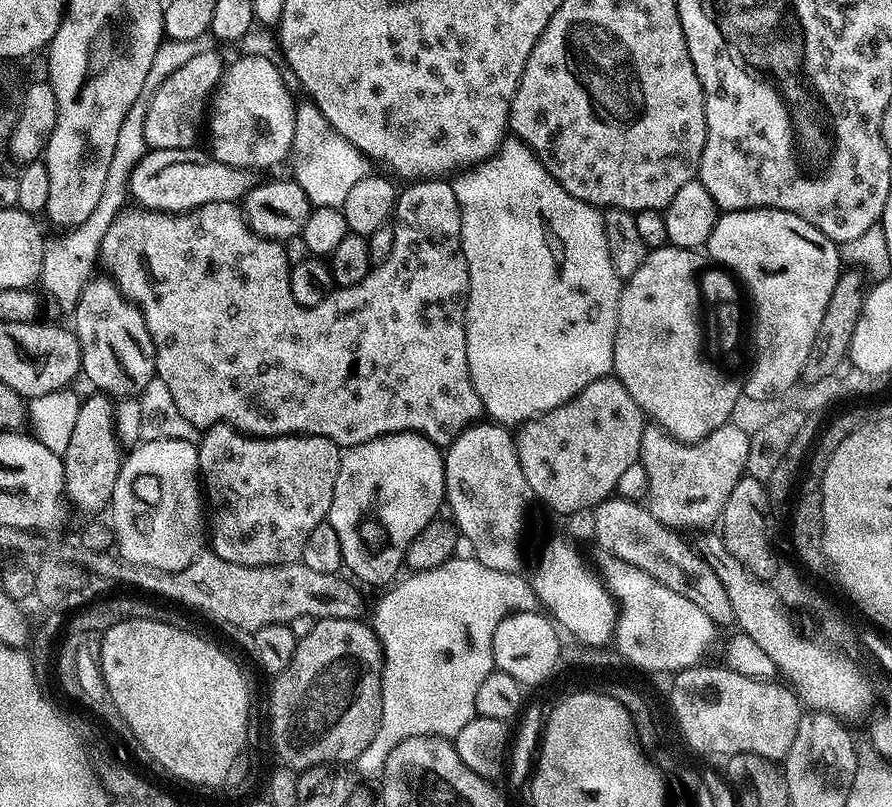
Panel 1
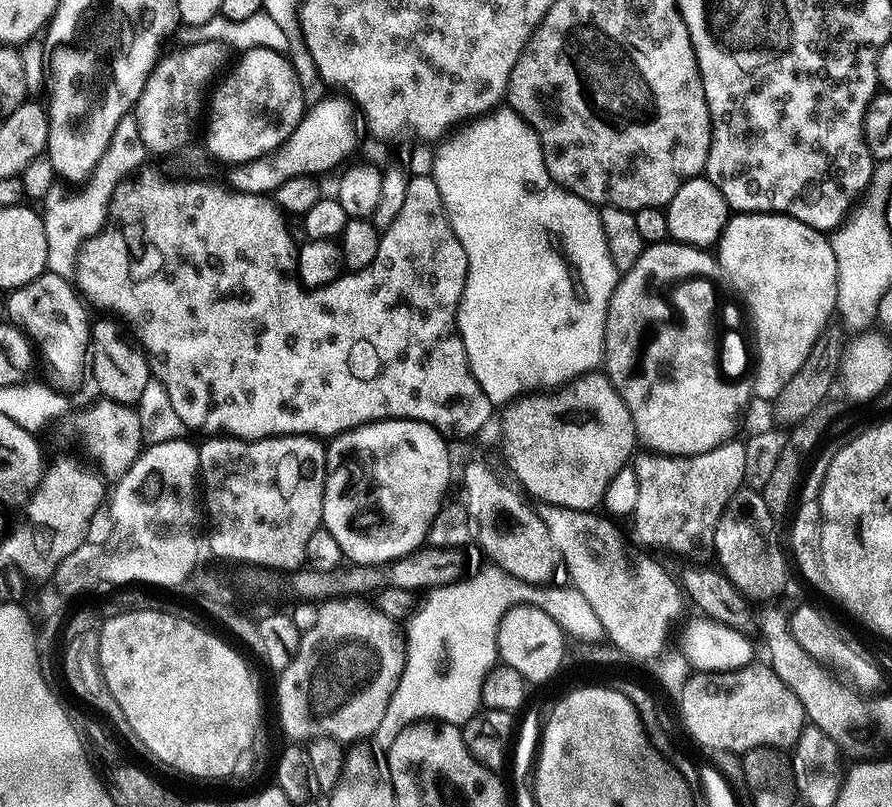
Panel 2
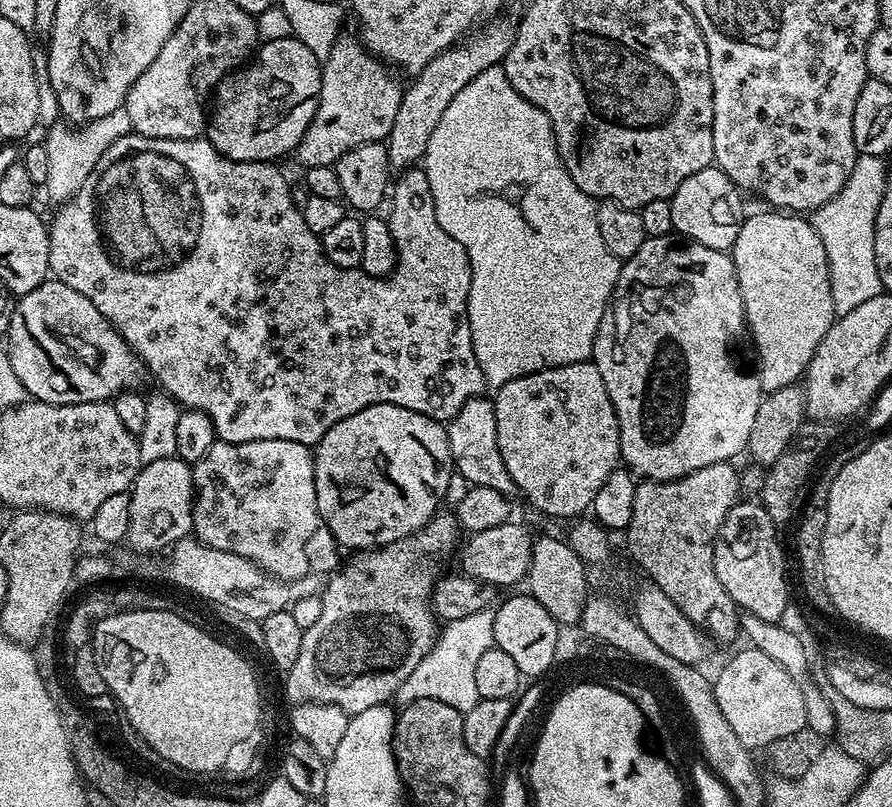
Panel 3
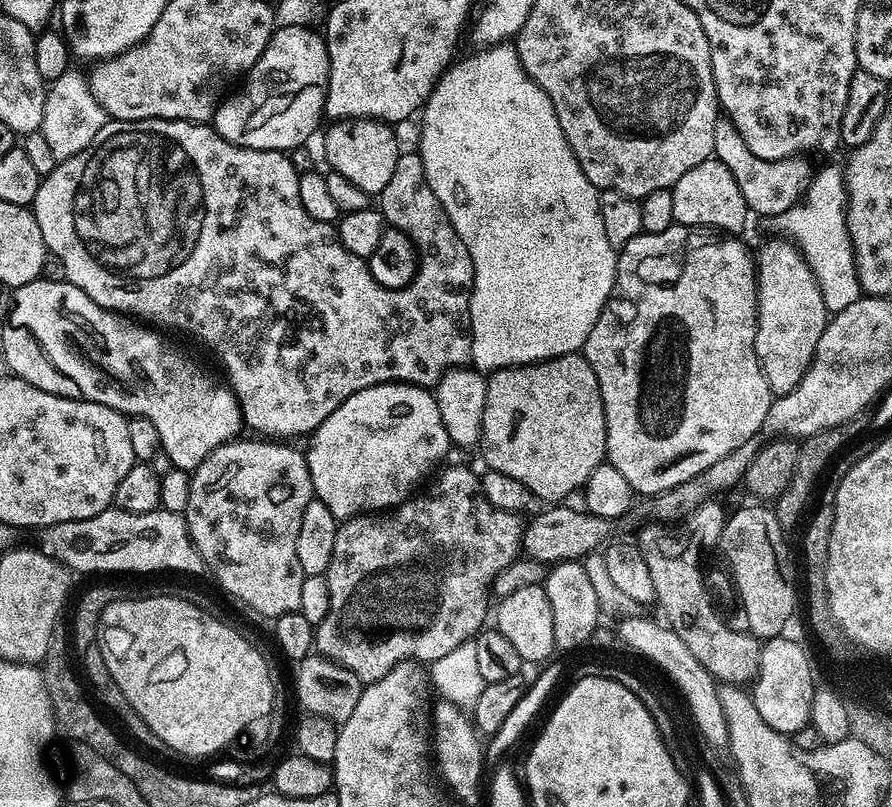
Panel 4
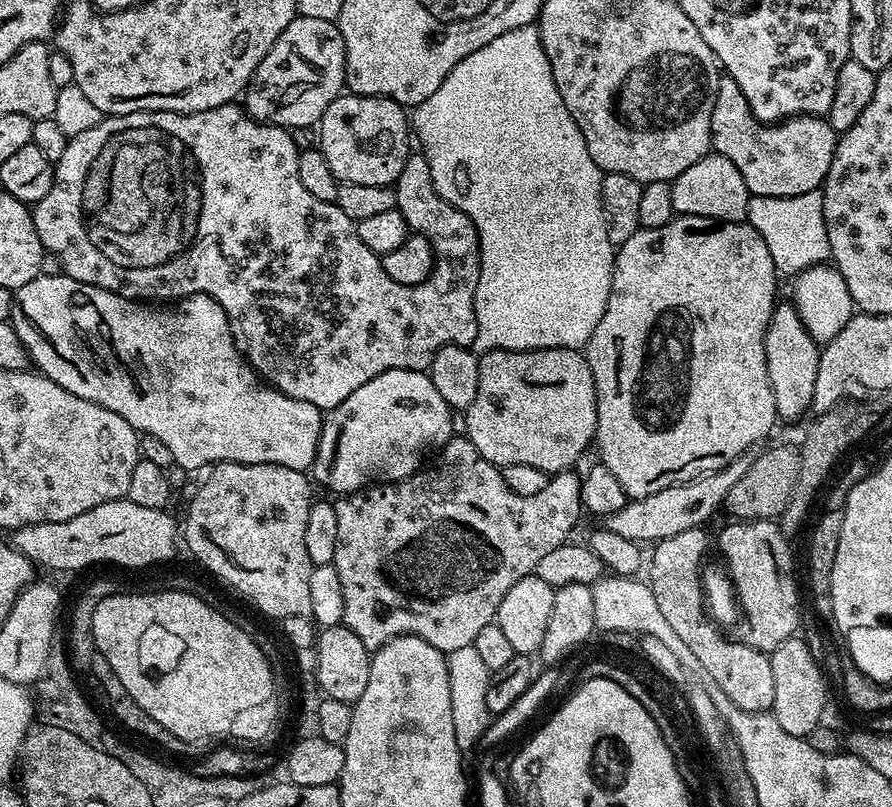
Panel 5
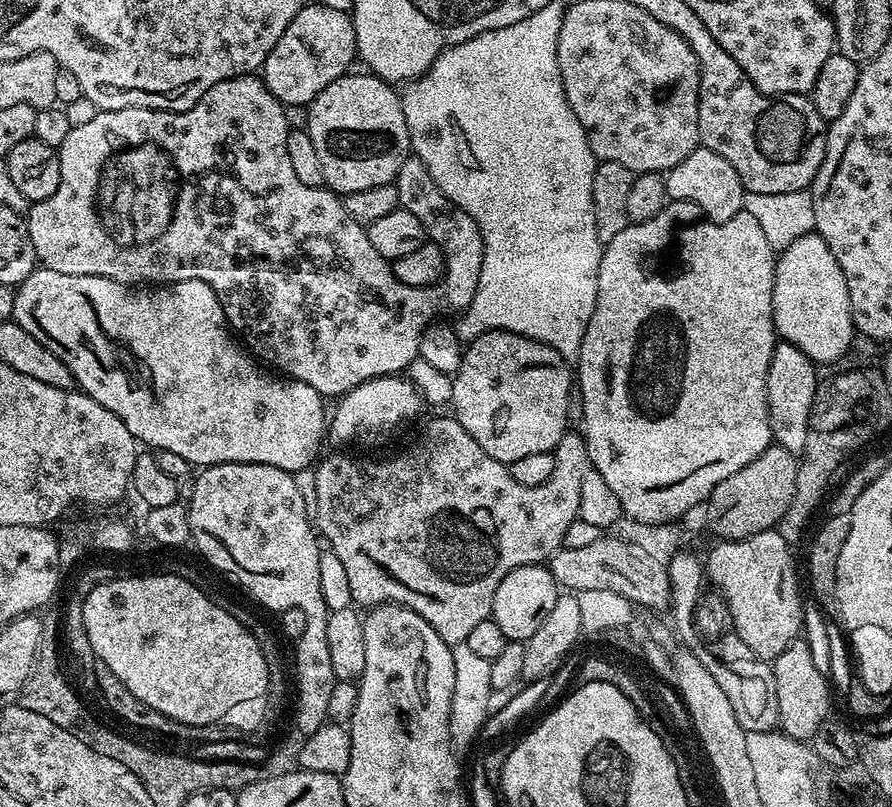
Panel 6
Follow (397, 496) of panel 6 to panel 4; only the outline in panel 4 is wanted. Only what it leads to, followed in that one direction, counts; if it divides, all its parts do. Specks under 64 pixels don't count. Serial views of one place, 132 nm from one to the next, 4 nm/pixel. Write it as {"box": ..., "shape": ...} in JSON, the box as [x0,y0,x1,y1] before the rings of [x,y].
{"box":[314,468,526,682],"shape":[[[448,468],[444,473],[441,471],[439,473],[440,481],[437,482],[436,485],[433,486],[432,489],[429,490],[425,496],[420,496],[421,494],[413,495],[411,498],[404,501],[403,504],[399,504],[398,507],[393,508],[391,510],[385,510],[379,514],[365,514],[363,516],[354,516],[350,520],[343,521],[342,527],[344,528],[334,540],[334,551],[332,554],[332,563],[328,565],[328,571],[326,573],[328,578],[328,589],[330,590],[330,606],[328,607],[328,612],[325,614],[323,618],[321,618],[319,624],[315,625],[314,628],[314,648],[319,655],[324,656],[327,660],[333,660],[336,664],[341,664],[344,668],[349,668],[351,672],[360,679],[361,682],[371,682],[373,680],[377,680],[378,678],[382,678],[386,674],[390,674],[392,670],[396,666],[398,666],[404,660],[414,660],[417,662],[431,662],[437,660],[438,658],[442,658],[446,654],[450,654],[450,650],[454,650],[458,646],[462,646],[463,644],[469,643],[485,627],[484,619],[489,619],[490,616],[490,608],[488,612],[488,592],[490,596],[490,589],[495,585],[496,580],[504,573],[504,571],[509,568],[510,565],[515,563],[518,557],[522,552],[522,541],[524,539],[524,534],[526,531],[525,525],[520,525],[521,517],[514,512],[506,512],[502,508],[497,508],[495,505],[491,503],[484,495],[482,491],[482,480],[478,475],[475,476],[474,473],[471,472],[468,468]]]}

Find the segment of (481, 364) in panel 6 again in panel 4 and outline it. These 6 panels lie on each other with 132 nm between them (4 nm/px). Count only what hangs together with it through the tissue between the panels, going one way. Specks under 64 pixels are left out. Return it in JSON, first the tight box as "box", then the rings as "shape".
{"box":[482,352,608,502],"shape":[[[571,352],[558,358],[543,360],[537,364],[520,364],[517,368],[500,368],[497,372],[488,376],[488,393],[486,394],[486,410],[484,411],[484,427],[482,429],[482,440],[496,456],[501,456],[505,464],[500,464],[498,471],[509,476],[511,481],[518,480],[522,484],[529,484],[538,495],[548,502],[564,502],[571,492],[576,492],[585,487],[594,474],[594,470],[599,464],[605,463],[606,453],[608,451],[608,419],[604,413],[604,398],[600,393],[600,378],[597,369],[592,369],[590,361],[584,357],[584,354]]]}

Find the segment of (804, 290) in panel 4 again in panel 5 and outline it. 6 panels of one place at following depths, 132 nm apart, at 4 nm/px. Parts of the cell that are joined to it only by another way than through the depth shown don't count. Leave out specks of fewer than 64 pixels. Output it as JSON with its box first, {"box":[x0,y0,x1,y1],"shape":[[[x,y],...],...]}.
{"box":[764,303,821,421],"shape":[[[777,303],[772,312],[772,321],[766,330],[764,349],[777,417],[781,421],[796,420],[804,411],[807,413],[811,409],[821,345],[814,338],[810,338],[806,326],[802,326],[802,318],[796,313],[795,304]]]}

